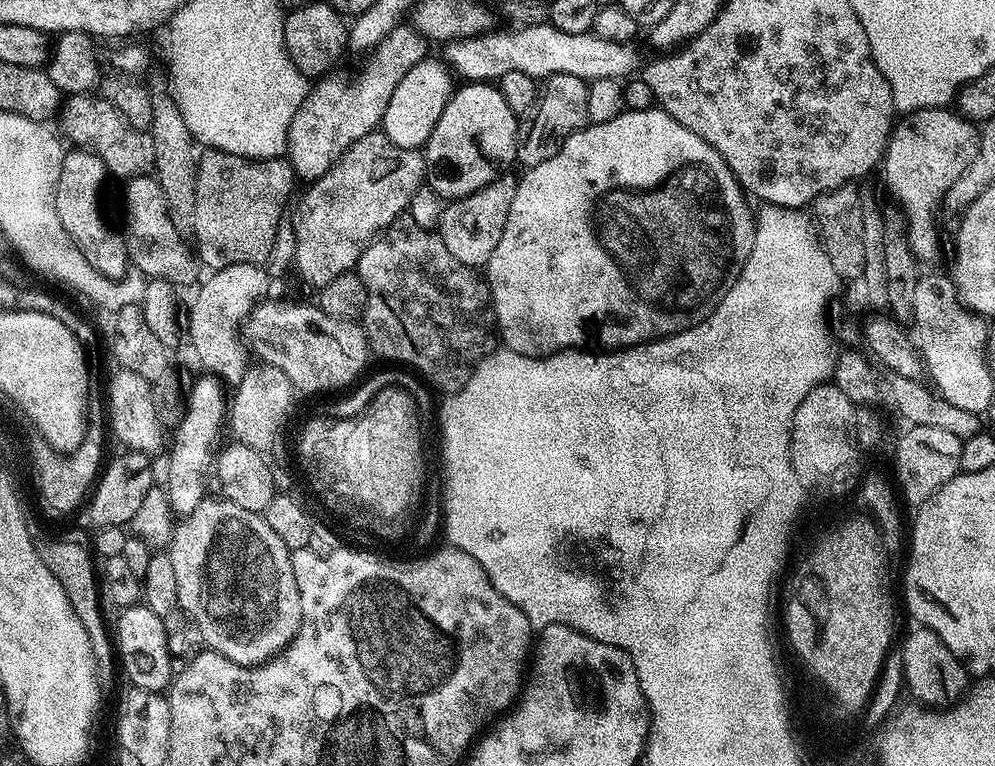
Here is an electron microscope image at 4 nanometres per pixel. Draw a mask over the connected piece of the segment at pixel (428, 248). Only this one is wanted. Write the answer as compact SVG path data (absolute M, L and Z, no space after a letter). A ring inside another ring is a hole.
M406 214L399 216L375 240L365 244L360 254L360 261L356 263L354 271L360 275L362 282L366 286L366 310L362 317L362 327L368 338L369 349L375 355L377 352L378 355L385 356L388 360L397 360L400 364L409 364L410 367L417 368L434 387L441 388L444 394L457 392L468 381L472 371L476 369L477 362L483 360L497 347L498 332L494 327L494 317L487 283L481 277L480 280L476 277L478 275L477 269L458 262L458 258L454 258L454 254L450 254L450 250L446 250L440 235L435 231L418 226L418 222L414 222L414 218L410 218Z

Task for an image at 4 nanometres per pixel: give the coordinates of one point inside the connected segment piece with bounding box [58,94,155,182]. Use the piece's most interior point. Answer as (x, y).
(94, 124)

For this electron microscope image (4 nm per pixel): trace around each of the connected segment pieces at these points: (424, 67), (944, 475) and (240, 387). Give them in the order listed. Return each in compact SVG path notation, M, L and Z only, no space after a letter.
M429 58L418 62L414 70L409 70L406 78L398 82L394 94L390 94L390 102L384 111L382 131L394 146L403 148L423 149L428 143L434 126L438 126L438 118L442 118L442 110L450 102L454 91L453 73L447 63L439 64L435 58Z
M912 426L907 430L909 432L896 444L894 480L903 499L905 501L908 499L912 506L919 506L927 502L946 482L950 482L958 475L964 441L947 430L938 430L938 426Z
M253 363L245 372L240 384L235 385L230 400L230 436L237 444L245 444L262 453L280 436L288 415L292 412L294 389L290 378L272 364Z

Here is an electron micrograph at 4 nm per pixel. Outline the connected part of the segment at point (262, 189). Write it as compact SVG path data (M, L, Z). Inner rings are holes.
M217 148L201 151L193 232L199 263L208 270L239 263L267 265L280 232L284 207L292 196L292 184L296 183L296 174L287 159L251 160Z

